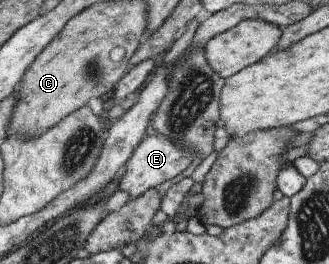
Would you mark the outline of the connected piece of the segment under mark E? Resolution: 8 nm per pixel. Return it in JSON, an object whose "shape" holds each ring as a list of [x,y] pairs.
{"shape":[[[153,133],[145,137],[135,148],[132,157],[127,160],[126,171],[119,177],[117,190],[127,192],[128,199],[133,201],[141,197],[148,189],[153,189],[165,181],[176,177],[180,170],[187,167],[193,161],[193,151],[177,147],[167,137]]]}

